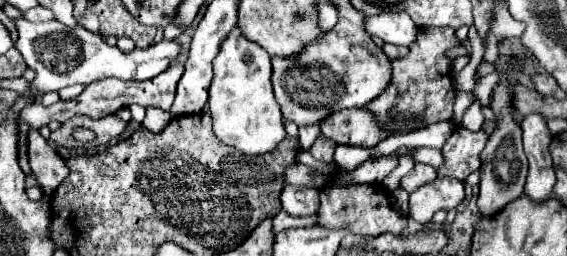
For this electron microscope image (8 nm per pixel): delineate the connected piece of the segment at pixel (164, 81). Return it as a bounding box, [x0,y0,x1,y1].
[21,62,184,128]

